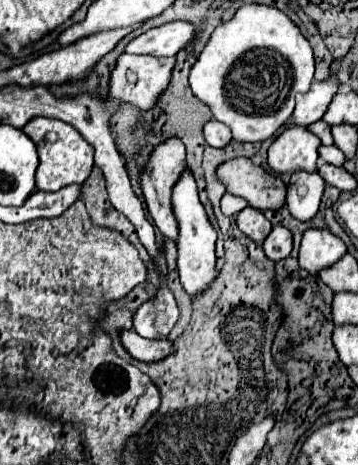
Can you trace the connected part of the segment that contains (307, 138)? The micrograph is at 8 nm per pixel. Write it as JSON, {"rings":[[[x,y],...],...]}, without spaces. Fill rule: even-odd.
{"rings":[[[291,125],[287,127],[269,147],[269,167],[275,173],[291,173],[297,169],[315,171],[317,169],[317,147],[319,137],[307,127]]]}

